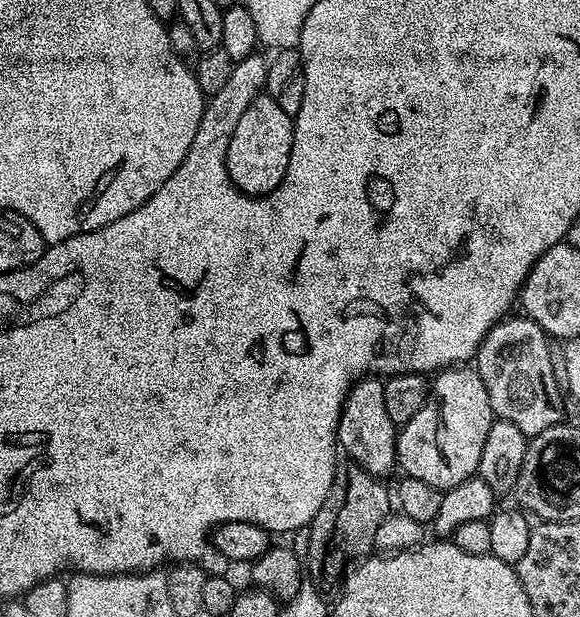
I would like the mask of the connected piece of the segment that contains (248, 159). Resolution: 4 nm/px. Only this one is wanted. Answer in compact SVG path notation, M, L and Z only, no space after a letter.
M262 96L247 104L247 112L239 116L239 124L235 124L235 132L231 132L225 167L233 183L244 194L269 194L279 188L287 172L292 147L293 118L283 112L283 108L275 104L275 100Z

